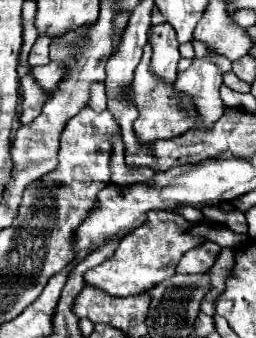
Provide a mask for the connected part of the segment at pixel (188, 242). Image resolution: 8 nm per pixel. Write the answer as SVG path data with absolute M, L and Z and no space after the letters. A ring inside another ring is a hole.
M150 210L148 222L126 234L112 258L86 272L86 284L104 290L110 296L132 296L160 284L164 278L174 276L174 268L182 254L204 240L186 234L186 228L190 228L190 222L186 222L182 216L166 210Z

